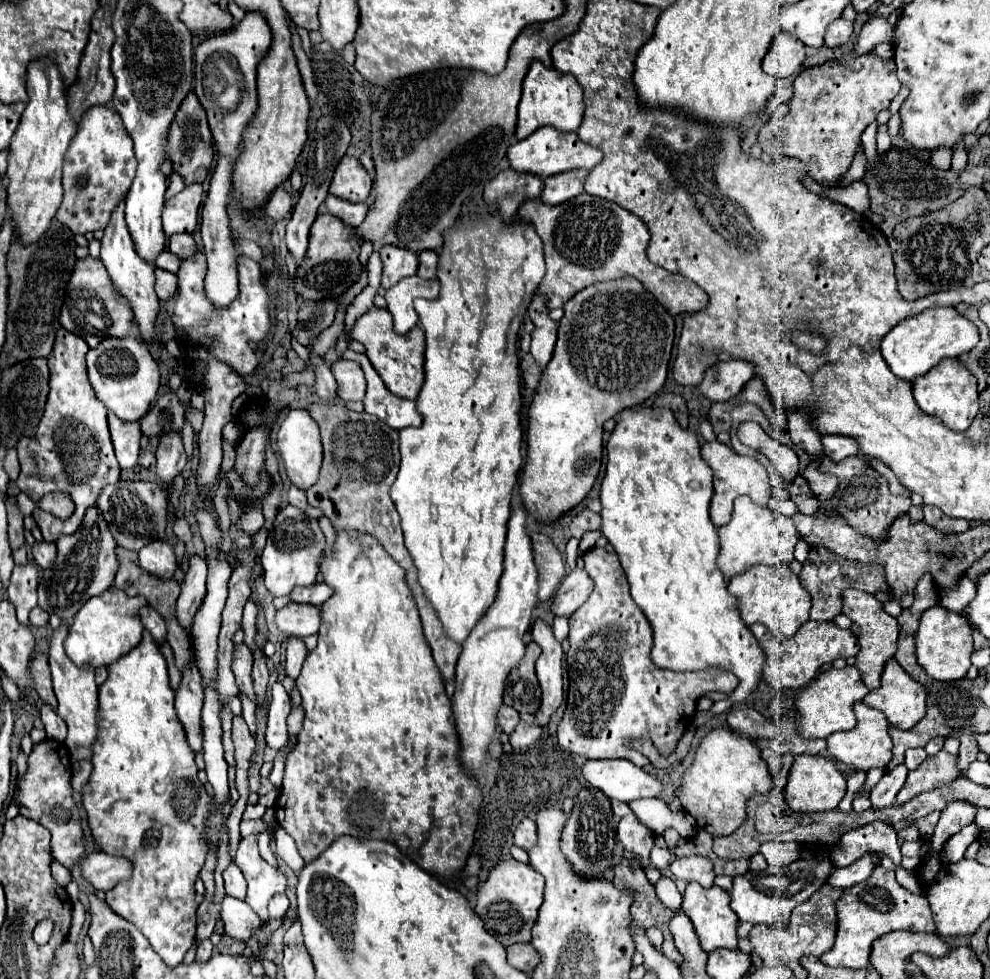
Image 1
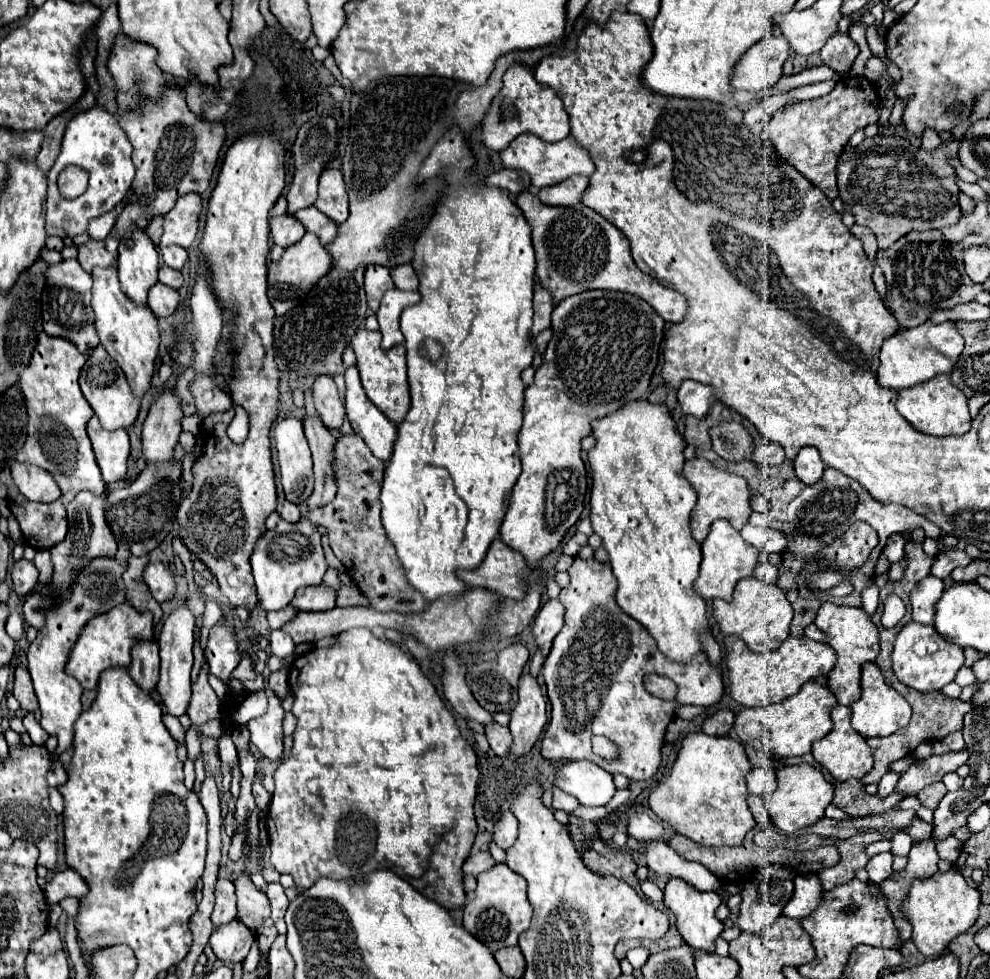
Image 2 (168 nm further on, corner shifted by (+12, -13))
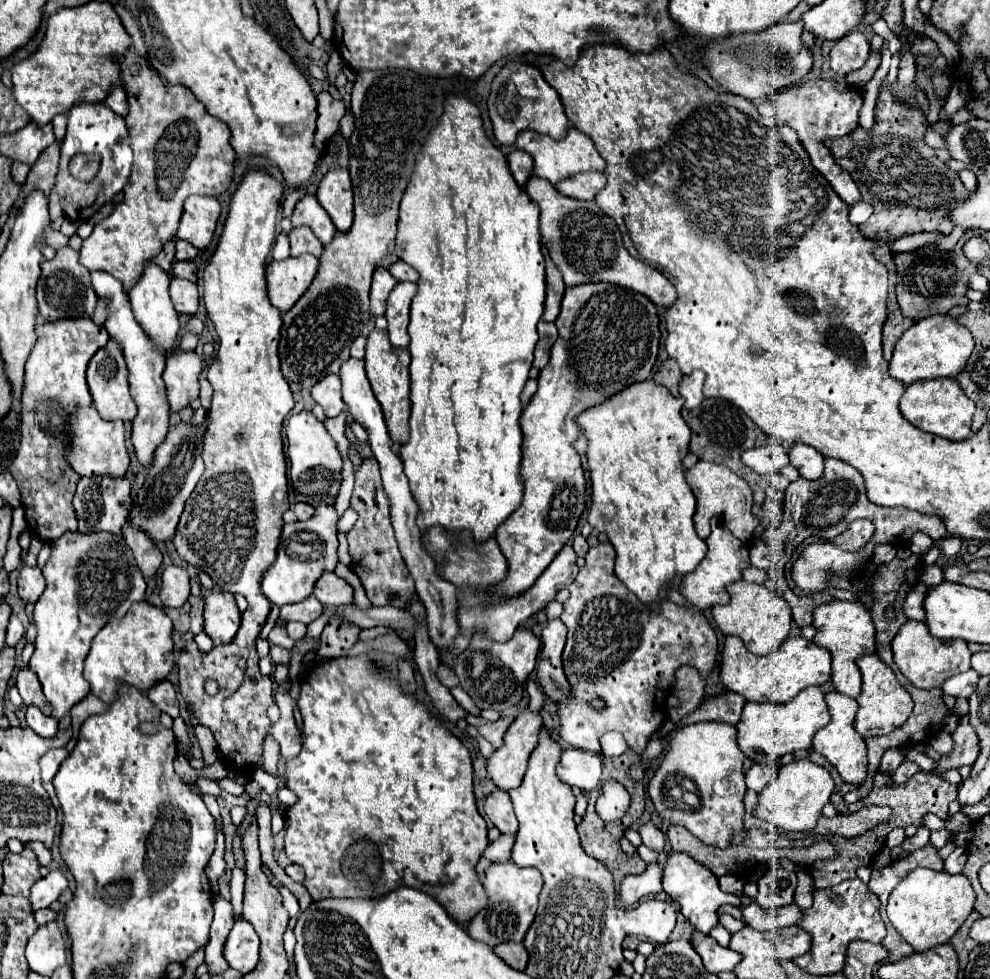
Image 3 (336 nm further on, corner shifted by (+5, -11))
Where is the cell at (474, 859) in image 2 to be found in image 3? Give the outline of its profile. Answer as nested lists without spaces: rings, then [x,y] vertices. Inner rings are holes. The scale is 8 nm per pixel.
[[[500,834],[492,844],[488,844],[488,848],[484,850],[484,858],[492,862],[508,862],[512,854],[514,838],[516,838],[514,834]]]

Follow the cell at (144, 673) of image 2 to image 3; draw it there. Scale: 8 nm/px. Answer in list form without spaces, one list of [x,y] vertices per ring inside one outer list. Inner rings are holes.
[[[164,680],[160,684],[156,684],[154,688],[148,690],[148,698],[162,710],[166,712],[170,718],[176,718],[178,716],[178,700],[176,700],[176,692],[174,692],[174,686]]]

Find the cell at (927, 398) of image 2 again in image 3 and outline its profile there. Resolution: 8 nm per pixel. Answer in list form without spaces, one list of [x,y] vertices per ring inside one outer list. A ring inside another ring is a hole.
[[[954,378],[942,380],[918,380],[906,386],[900,398],[900,412],[916,428],[948,438],[948,440],[966,440],[970,436],[970,424],[974,416],[974,402],[966,398],[964,390]]]

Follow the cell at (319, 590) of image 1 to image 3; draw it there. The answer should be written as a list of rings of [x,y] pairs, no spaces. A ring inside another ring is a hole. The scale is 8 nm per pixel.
[[[322,574],[314,586],[314,596],[324,606],[346,606],[354,600],[354,588],[336,574]]]

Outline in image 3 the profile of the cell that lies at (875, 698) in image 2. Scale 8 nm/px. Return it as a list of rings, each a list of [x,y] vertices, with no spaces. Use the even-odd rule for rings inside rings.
[[[876,654],[870,656],[858,656],[856,658],[860,674],[862,674],[862,692],[856,698],[858,700],[858,714],[854,718],[854,728],[862,738],[890,734],[894,728],[906,722],[906,718],[912,712],[912,698],[902,688],[902,684],[896,680],[890,666],[886,666]]]

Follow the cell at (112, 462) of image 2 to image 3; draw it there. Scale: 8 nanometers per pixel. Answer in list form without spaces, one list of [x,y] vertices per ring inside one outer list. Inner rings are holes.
[[[94,406],[78,408],[70,418],[70,442],[66,450],[66,460],[80,476],[122,476],[130,464],[124,442],[124,422],[102,420]]]

